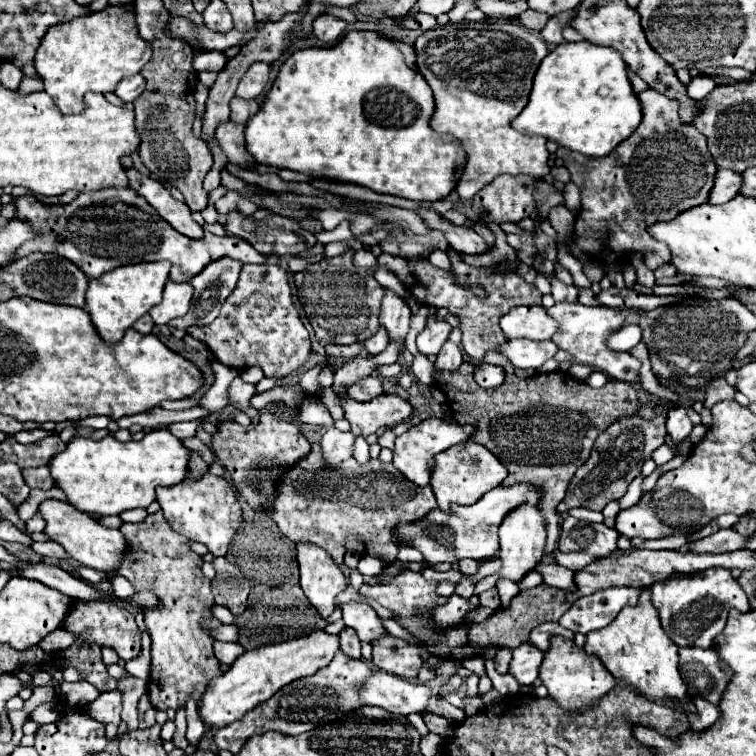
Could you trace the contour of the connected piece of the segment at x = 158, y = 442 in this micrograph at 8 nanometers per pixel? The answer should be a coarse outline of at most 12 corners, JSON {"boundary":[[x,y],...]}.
{"boundary":[[166,427],[76,437],[50,471],[88,515],[120,515],[186,479]]}

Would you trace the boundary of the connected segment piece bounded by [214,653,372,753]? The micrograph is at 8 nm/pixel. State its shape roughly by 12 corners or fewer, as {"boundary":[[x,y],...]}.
{"boundary":[[336,653],[214,735],[238,753],[268,731],[300,735],[360,707],[368,661]]}

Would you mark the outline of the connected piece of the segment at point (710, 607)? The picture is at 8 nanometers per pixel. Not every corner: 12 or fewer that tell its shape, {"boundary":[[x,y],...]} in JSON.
{"boundary":[[724,567],[650,585],[678,647],[716,647],[728,611],[752,609]]}

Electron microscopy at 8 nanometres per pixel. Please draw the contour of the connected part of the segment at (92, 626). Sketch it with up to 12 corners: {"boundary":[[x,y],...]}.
{"boundary":[[78,601],[64,629],[116,649],[142,651],[134,615],[118,605]]}

